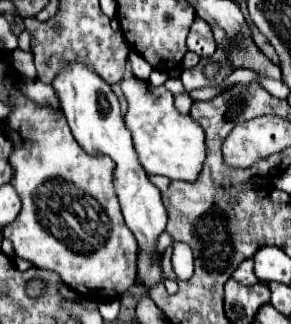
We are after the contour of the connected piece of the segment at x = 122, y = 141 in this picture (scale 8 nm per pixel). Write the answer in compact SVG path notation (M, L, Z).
M81 62L65 64L65 70L55 76L51 82L63 116L67 118L67 124L75 136L75 140L83 146L85 152L93 154L107 154L115 162L115 190L119 196L119 204L125 216L125 224L135 234L135 240L139 244L139 256L137 256L137 276L145 290L155 288L157 284L165 282L163 268L161 268L161 256L157 254L157 238L167 226L167 210L161 202L161 192L157 186L153 186L141 170L141 164L137 162L137 154L133 150L131 134L123 124L123 116L119 110L119 100L113 94L111 86L95 74L89 66Z

